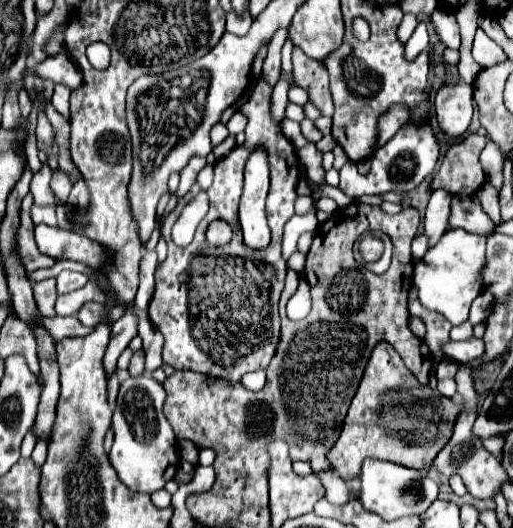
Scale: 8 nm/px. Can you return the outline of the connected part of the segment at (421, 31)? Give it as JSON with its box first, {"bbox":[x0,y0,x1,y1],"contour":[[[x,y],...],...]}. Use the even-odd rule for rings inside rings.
{"bbox":[406,22,428,60],"contour":[[[418,22],[418,26],[414,28],[414,34],[406,42],[406,58],[414,60],[426,46],[428,46],[428,28],[424,22]]]}

